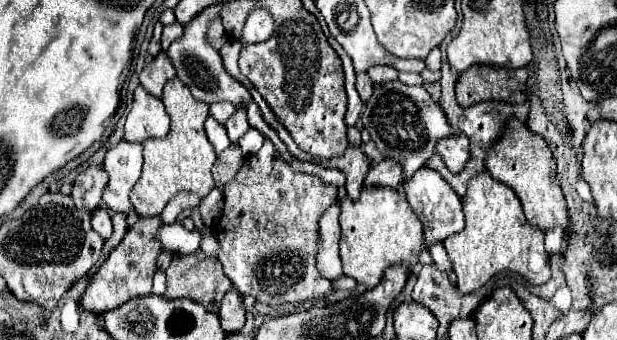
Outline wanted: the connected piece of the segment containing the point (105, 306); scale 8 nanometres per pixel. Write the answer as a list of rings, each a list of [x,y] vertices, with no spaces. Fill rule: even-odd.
[[[156,215],[152,219],[138,217],[134,227],[128,227],[120,245],[108,255],[108,259],[102,263],[102,267],[96,271],[96,275],[88,283],[86,291],[82,293],[84,309],[88,309],[92,313],[104,313],[114,307],[120,307],[122,303],[126,303],[132,297],[142,297],[152,291],[152,277],[156,273],[156,257],[162,251],[162,245],[156,239],[156,233],[160,227],[162,227],[160,215]]]

